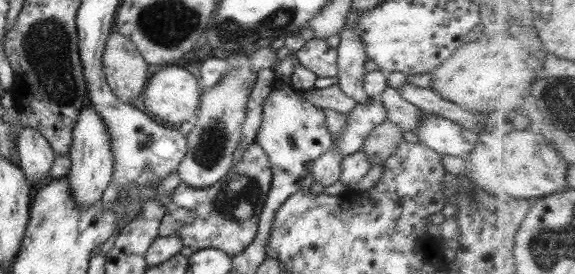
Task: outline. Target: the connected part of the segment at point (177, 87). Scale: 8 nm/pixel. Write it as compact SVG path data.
M167 66L157 70L146 82L142 92L143 106L153 116L163 121L163 125L177 128L182 122L194 119L199 104L199 89L196 76L188 68Z

